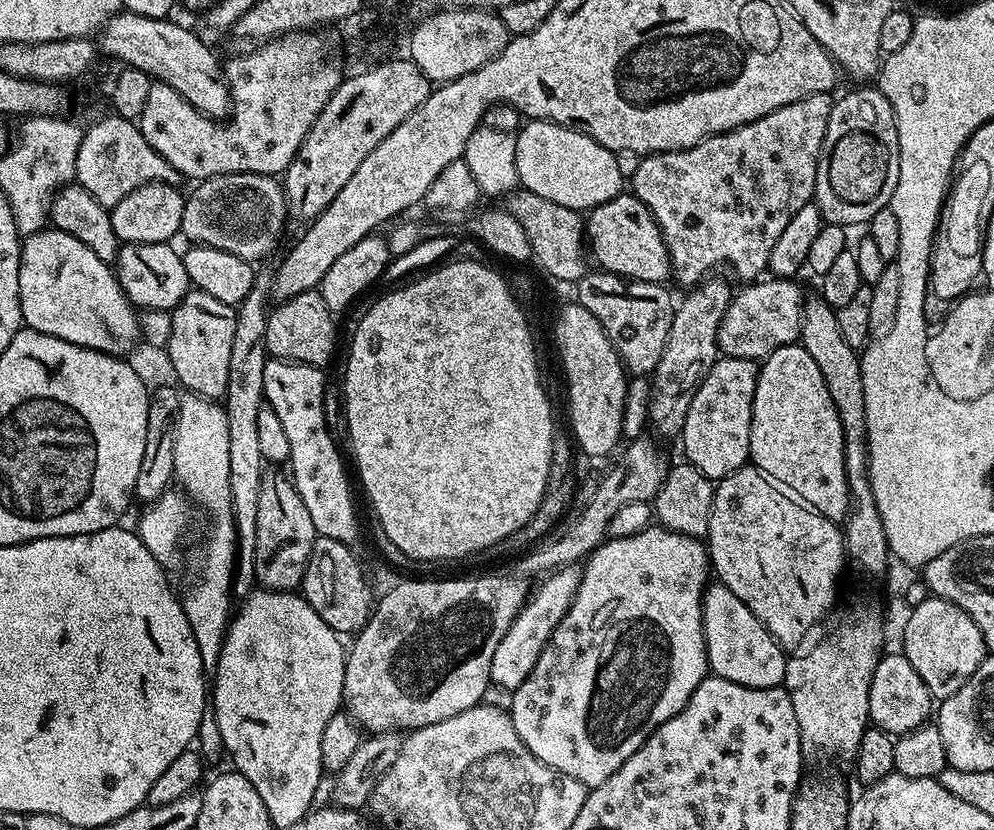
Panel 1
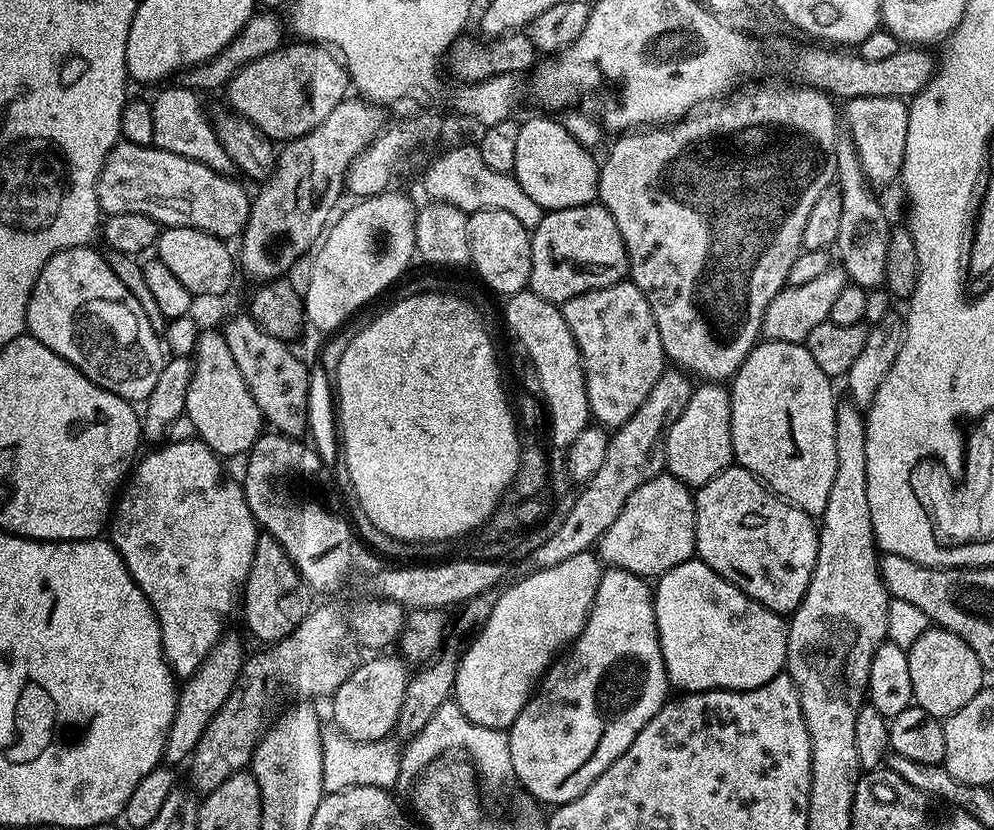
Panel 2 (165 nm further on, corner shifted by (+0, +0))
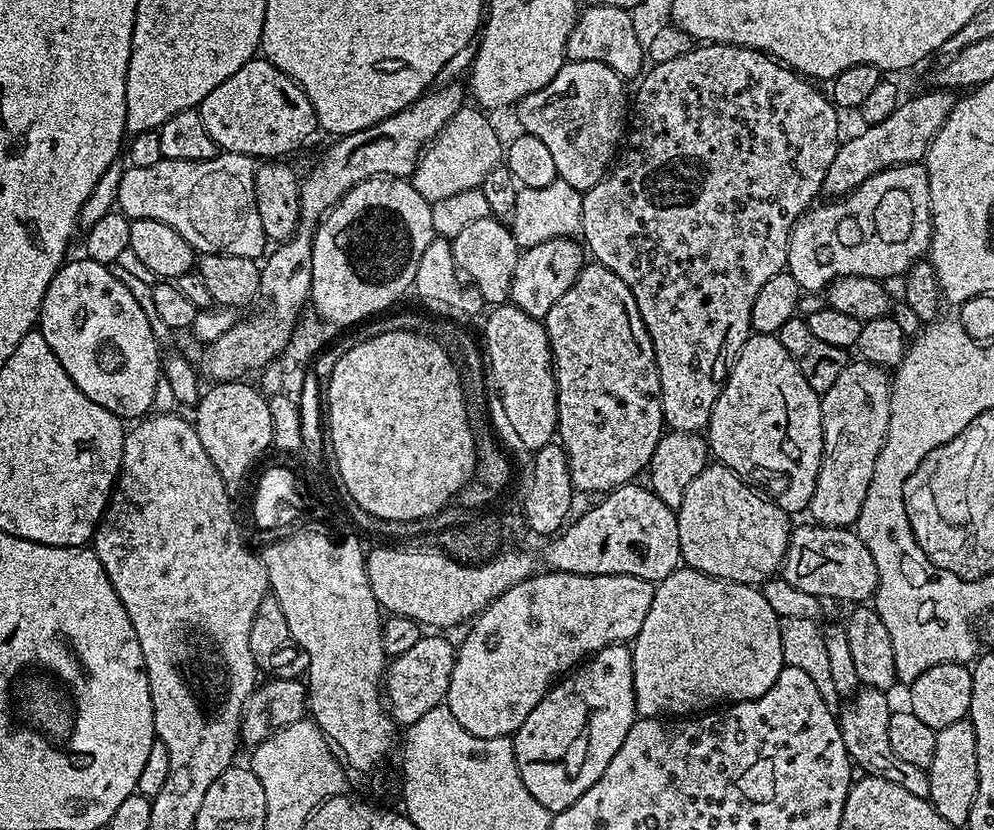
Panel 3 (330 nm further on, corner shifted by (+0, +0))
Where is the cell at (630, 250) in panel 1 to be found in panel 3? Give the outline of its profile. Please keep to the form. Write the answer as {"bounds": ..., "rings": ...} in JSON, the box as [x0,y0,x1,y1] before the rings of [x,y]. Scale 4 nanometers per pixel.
{"bounds":[510,236,586,318],"rings":[[[563,236],[521,251],[518,266],[514,266],[514,278],[510,282],[510,300],[518,310],[543,318],[550,306],[554,306],[554,302],[558,302],[558,298],[562,298],[562,294],[574,286],[586,263],[585,249],[579,243],[576,245],[576,242],[575,239]]]}

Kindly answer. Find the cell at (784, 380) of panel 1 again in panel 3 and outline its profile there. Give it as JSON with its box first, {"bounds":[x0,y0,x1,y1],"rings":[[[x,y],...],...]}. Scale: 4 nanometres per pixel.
{"bounds":[706,332,824,514],"rings":[[[767,332],[749,335],[730,365],[728,378],[721,387],[718,402],[714,402],[714,410],[708,419],[706,439],[711,455],[745,482],[760,486],[764,480],[765,486],[776,492],[775,499],[782,511],[789,514],[803,513],[814,498],[824,457],[820,398],[821,393],[815,392],[810,382],[806,382],[802,370],[798,370],[786,346],[782,346],[779,335]]]}

